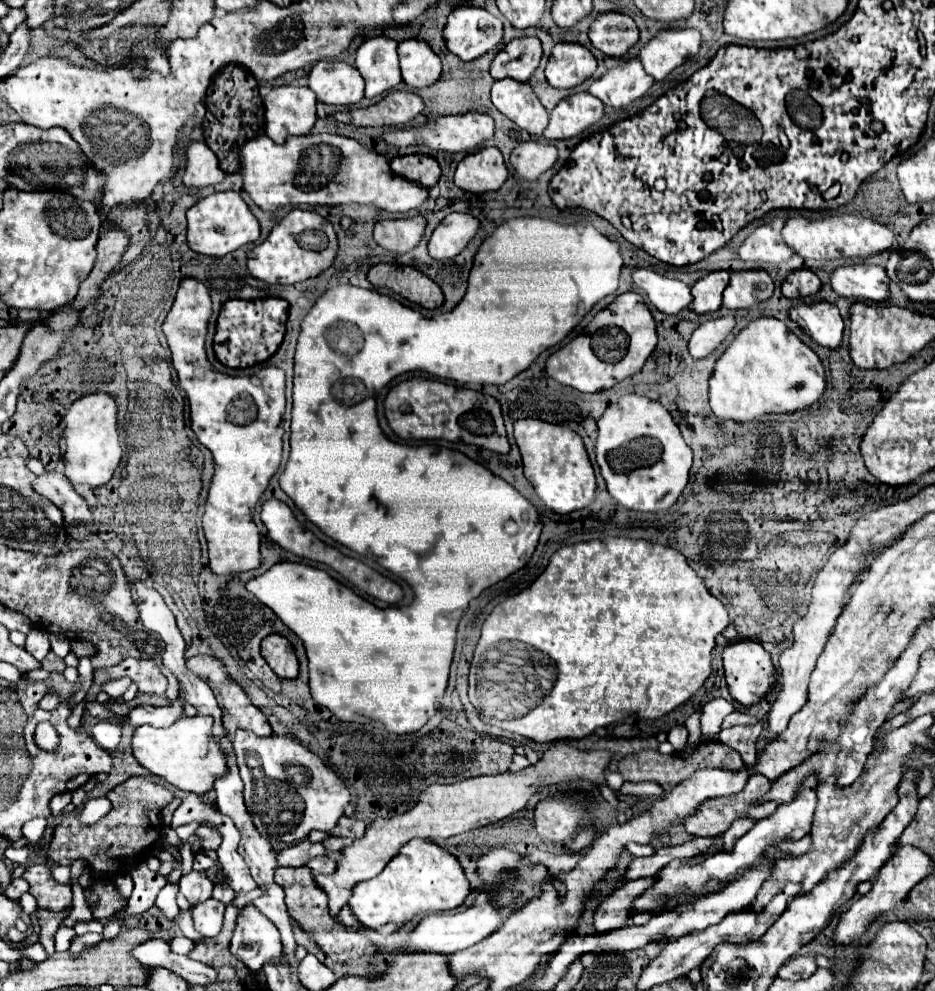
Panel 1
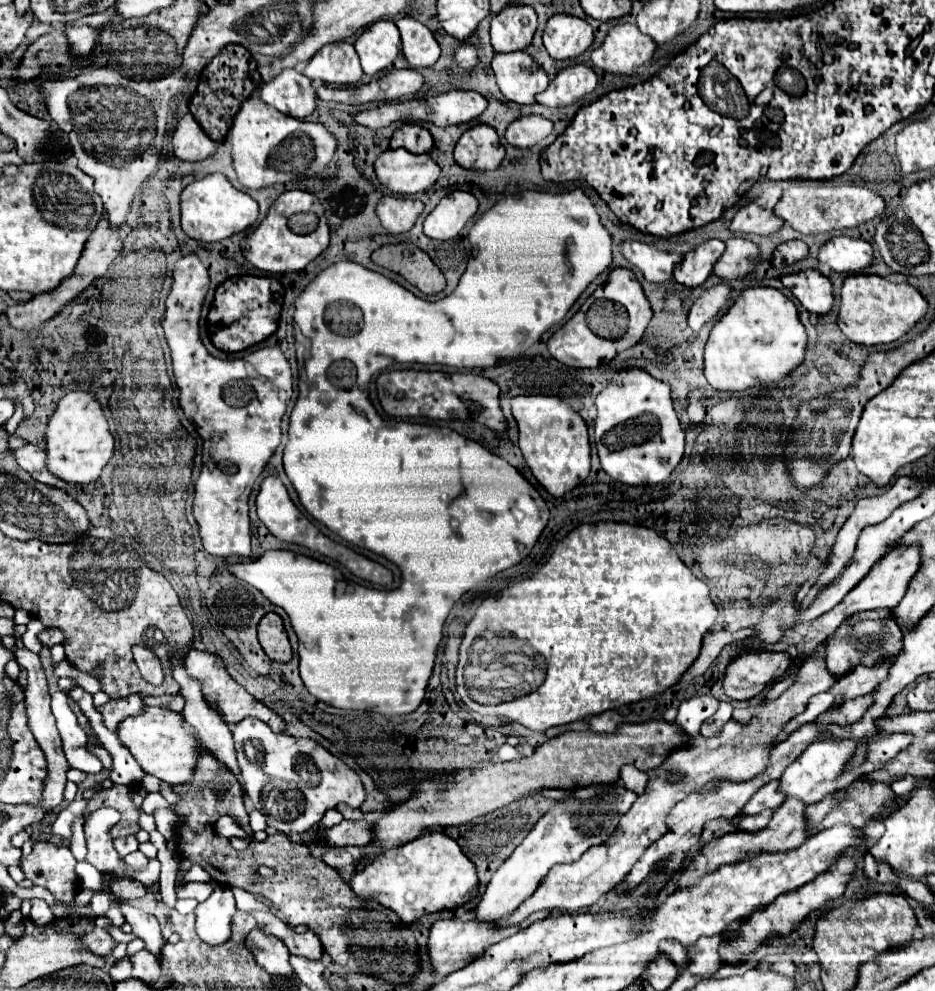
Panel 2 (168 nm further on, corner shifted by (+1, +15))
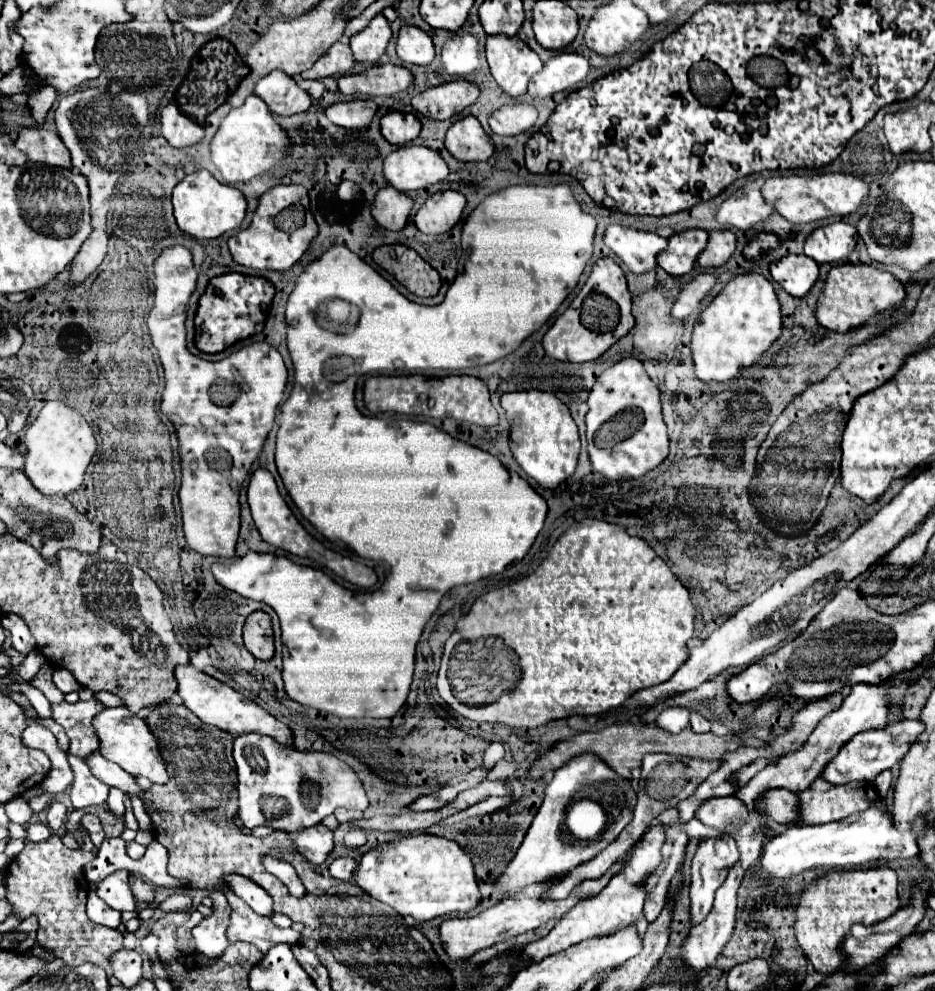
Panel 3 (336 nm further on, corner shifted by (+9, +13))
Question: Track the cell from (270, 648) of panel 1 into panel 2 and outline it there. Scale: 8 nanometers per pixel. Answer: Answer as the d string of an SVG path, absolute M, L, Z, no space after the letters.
M268 613L262 617L258 625L258 639L262 649L272 661L288 663L292 659L292 647L288 641L288 633L284 629L282 619L276 613Z

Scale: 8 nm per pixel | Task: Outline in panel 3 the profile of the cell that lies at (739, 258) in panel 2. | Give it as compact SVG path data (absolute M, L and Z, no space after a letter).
M728 229L722 231L710 231L706 247L700 251L700 257L696 259L702 269L710 267L722 267L730 255L736 249L736 235Z

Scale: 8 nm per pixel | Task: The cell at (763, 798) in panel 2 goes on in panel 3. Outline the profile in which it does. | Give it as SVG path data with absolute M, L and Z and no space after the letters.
M770 791L760 799L758 807L760 811L764 811L770 825L774 821L780 825L788 825L798 823L800 819L800 799L790 791Z

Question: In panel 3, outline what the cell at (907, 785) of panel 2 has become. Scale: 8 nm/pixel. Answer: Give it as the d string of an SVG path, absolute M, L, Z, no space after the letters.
M884 770L884 773L880 773L874 781L873 785L876 787L876 791L878 791L878 795L884 799L886 797L886 793L888 793L888 789L891 788L892 782L892 773L890 770Z

